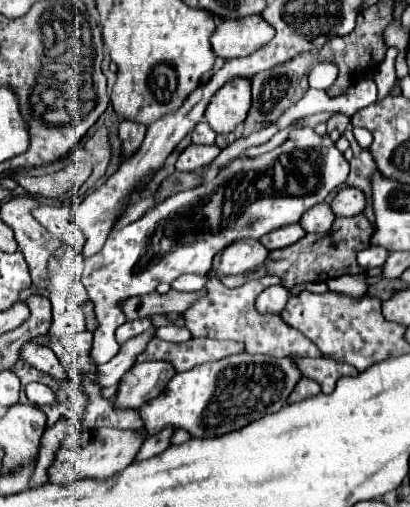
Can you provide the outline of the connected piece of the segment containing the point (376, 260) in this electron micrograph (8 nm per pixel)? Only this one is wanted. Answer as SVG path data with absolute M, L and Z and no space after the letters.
M368 246L364 252L358 254L358 264L362 268L374 268L374 266L384 266L386 258L388 258L388 250L380 248L380 246Z

